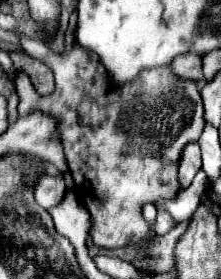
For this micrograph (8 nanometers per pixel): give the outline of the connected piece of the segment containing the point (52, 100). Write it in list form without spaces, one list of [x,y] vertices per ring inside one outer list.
[[[73,29],[73,49],[67,53],[67,55],[47,55],[47,47],[37,41],[37,39],[29,39],[29,37],[21,37],[21,47],[25,49],[25,53],[29,53],[31,57],[43,61],[53,73],[55,73],[55,91],[51,95],[45,95],[45,97],[39,97],[29,77],[25,73],[16,75],[16,91],[19,93],[18,114],[19,116],[25,116],[33,111],[47,111],[49,115],[57,117],[59,119],[59,135],[61,135],[61,141],[63,141],[63,147],[65,147],[65,157],[67,157],[67,163],[69,163],[69,171],[71,171],[71,177],[75,181],[75,187],[77,187],[77,195],[79,195],[79,201],[83,203],[83,207],[91,213],[91,229],[89,229],[89,237],[91,241],[97,245],[97,247],[105,247],[105,249],[115,249],[115,247],[127,247],[127,243],[139,243],[149,231],[151,227],[147,227],[145,219],[143,219],[143,205],[147,203],[155,203],[157,199],[173,199],[173,193],[179,193],[181,191],[181,183],[177,179],[177,165],[181,161],[181,153],[185,149],[185,145],[189,143],[195,143],[199,137],[201,137],[201,131],[205,127],[203,123],[203,107],[201,107],[201,95],[199,95],[199,85],[197,81],[189,81],[189,79],[181,79],[177,75],[173,75],[171,67],[165,65],[165,67],[157,67],[157,69],[145,69],[141,71],[131,83],[123,83],[121,87],[113,87],[113,83],[109,81],[109,73],[107,69],[101,65],[99,57],[87,49],[83,49],[77,39],[75,39],[75,29]]]

